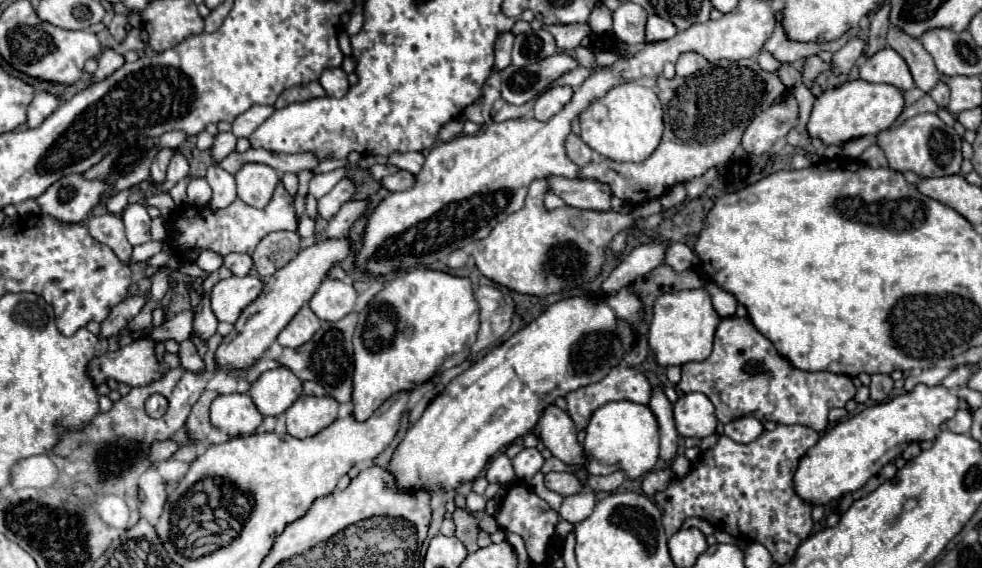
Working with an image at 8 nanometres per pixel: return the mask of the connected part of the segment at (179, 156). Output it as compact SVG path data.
M176 150L174 156L172 156L172 160L170 160L170 164L168 164L166 184L168 184L168 186L174 186L178 180L182 180L182 178L188 176L188 170L190 170L188 160L184 158L184 154L182 154L180 150Z

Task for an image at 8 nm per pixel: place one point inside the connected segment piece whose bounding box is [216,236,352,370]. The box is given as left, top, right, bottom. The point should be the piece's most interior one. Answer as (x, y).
(291, 287)

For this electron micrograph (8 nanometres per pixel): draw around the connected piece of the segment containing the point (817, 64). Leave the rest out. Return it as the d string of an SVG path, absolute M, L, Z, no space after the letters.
M810 56L806 58L806 66L804 66L804 72L802 72L802 82L806 88L812 88L814 86L814 80L824 72L828 70L828 64L820 58L820 56Z

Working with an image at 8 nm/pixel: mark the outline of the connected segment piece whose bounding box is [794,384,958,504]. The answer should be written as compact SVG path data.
M918 384L912 392L894 396L888 402L870 406L864 412L838 422L820 436L818 444L810 448L806 456L802 456L794 476L798 496L810 500L810 504L828 504L846 492L858 490L882 466L896 460L910 442L934 440L942 422L950 420L956 410L958 396L954 392L944 386Z

